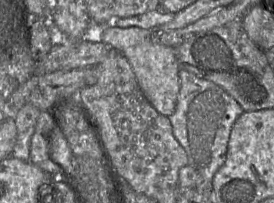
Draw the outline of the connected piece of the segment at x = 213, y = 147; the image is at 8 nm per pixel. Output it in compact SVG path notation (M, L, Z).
M179 69L179 79L180 89L176 108L169 116L173 135L187 153L188 164L205 182L212 183L214 175L226 160L232 127L244 110L223 88L186 69Z

